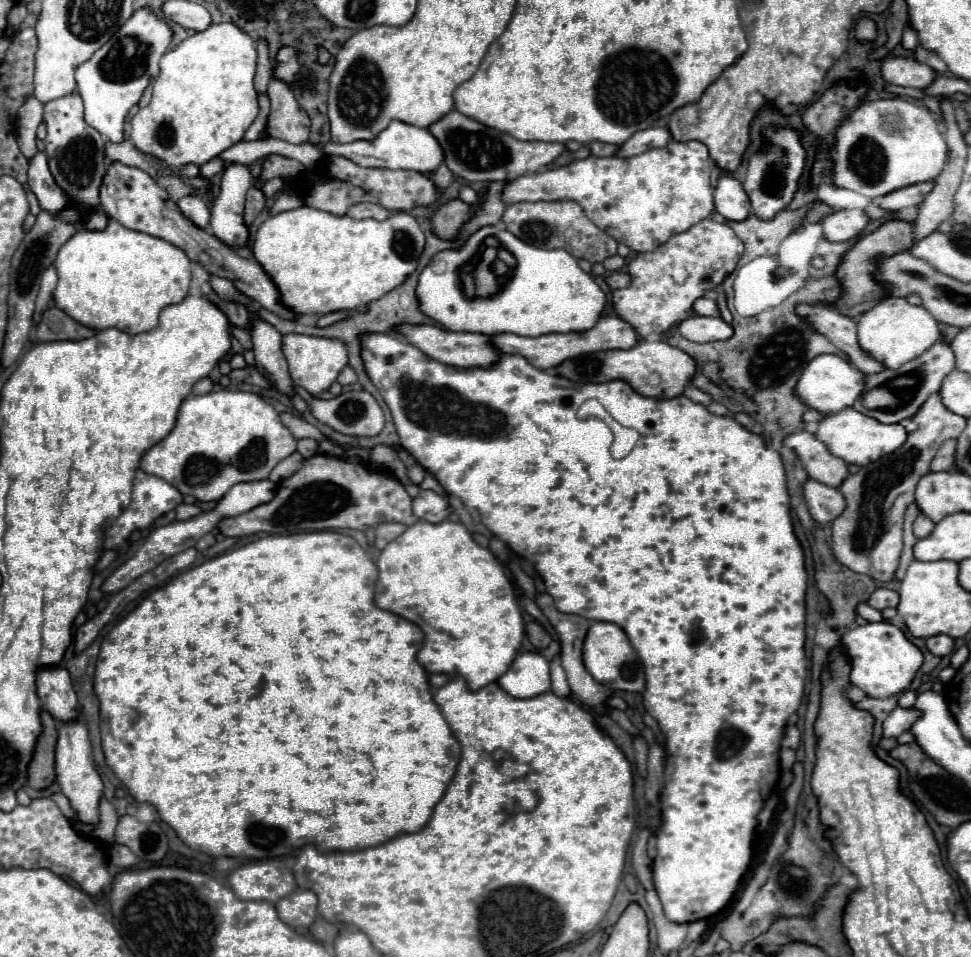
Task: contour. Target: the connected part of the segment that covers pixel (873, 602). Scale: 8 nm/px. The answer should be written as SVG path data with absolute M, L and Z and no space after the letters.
M877 588L871 598L867 600L869 606L877 608L877 610L885 610L885 608L897 608L899 604L899 594L895 590L889 588Z

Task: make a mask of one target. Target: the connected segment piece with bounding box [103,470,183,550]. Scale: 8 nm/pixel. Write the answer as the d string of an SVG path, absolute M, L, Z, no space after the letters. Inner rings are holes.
M137 470L135 476L135 486L133 486L133 500L131 504L123 510L123 514L115 520L115 524L111 524L111 528L107 528L107 536L103 542L103 548L117 548L117 550L125 550L127 548L127 538L133 530L145 530L151 522L155 522L155 518L163 516L165 512L177 508L183 502L183 496L179 494L177 488L173 488L171 484L167 484L165 480L145 474L143 470Z

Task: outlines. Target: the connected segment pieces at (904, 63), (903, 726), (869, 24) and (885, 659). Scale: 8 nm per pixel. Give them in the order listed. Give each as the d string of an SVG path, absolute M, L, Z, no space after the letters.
M887 58L881 66L881 72L889 84L897 86L925 90L935 82L935 70L927 64L917 62L915 58Z
M897 706L887 716L887 720L883 722L883 736L897 738L905 730L909 730L919 718L921 718L921 710L917 710L915 706L913 708L901 708L901 706Z
M861 18L855 26L859 42L873 42L877 38L877 24L871 18Z
M877 622L877 624L861 624L843 634L841 644L851 660L851 684L861 688L871 698L889 698L901 694L909 688L913 676L923 664L923 652L907 640L901 628L893 626L891 622Z

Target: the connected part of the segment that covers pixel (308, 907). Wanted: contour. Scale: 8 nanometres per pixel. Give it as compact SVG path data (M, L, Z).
M297 890L275 904L279 918L293 928L309 928L317 918L317 894L311 890Z

